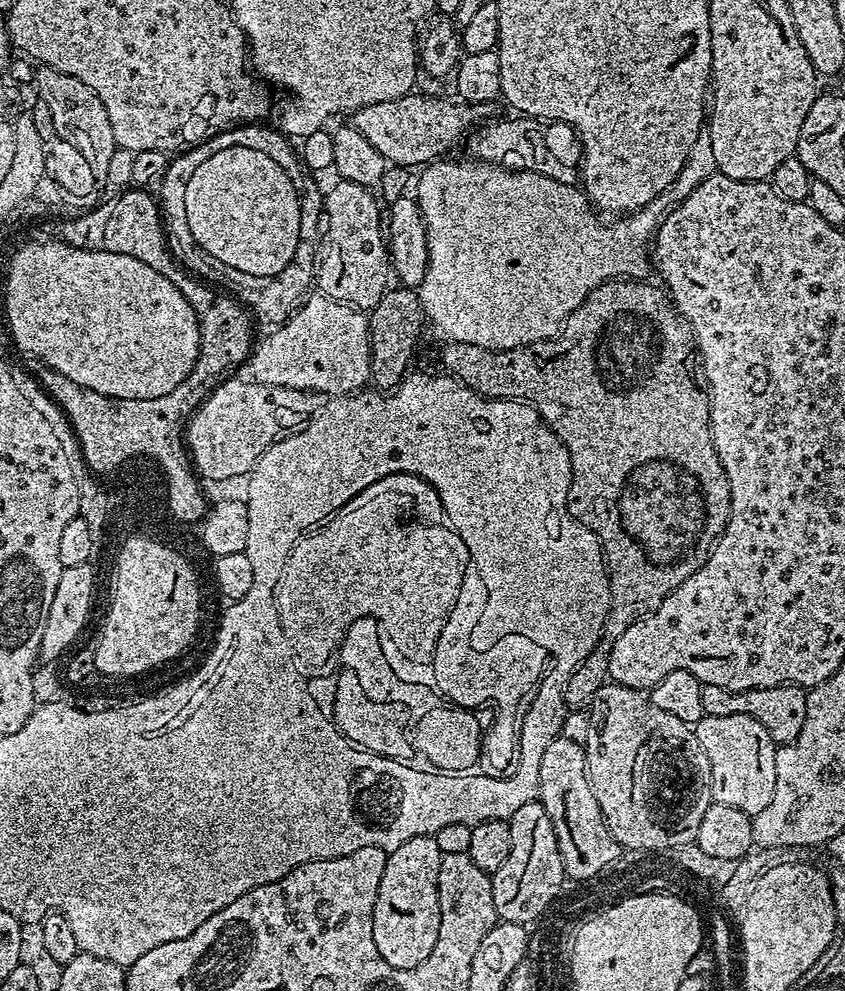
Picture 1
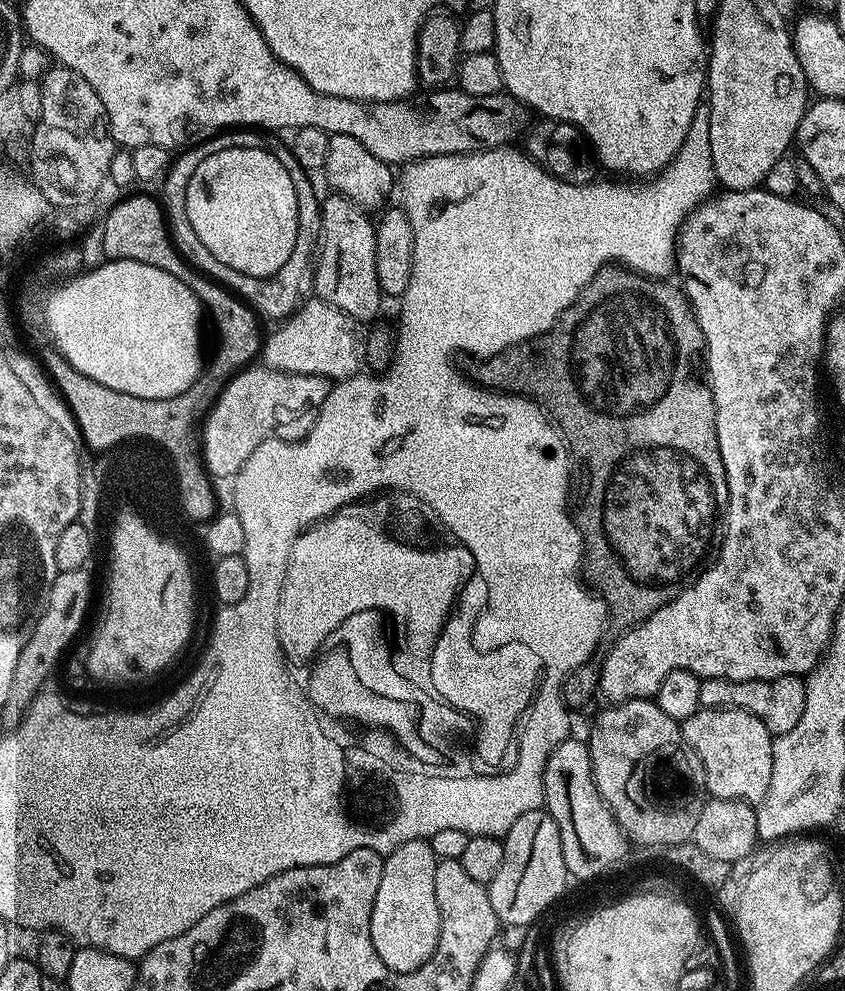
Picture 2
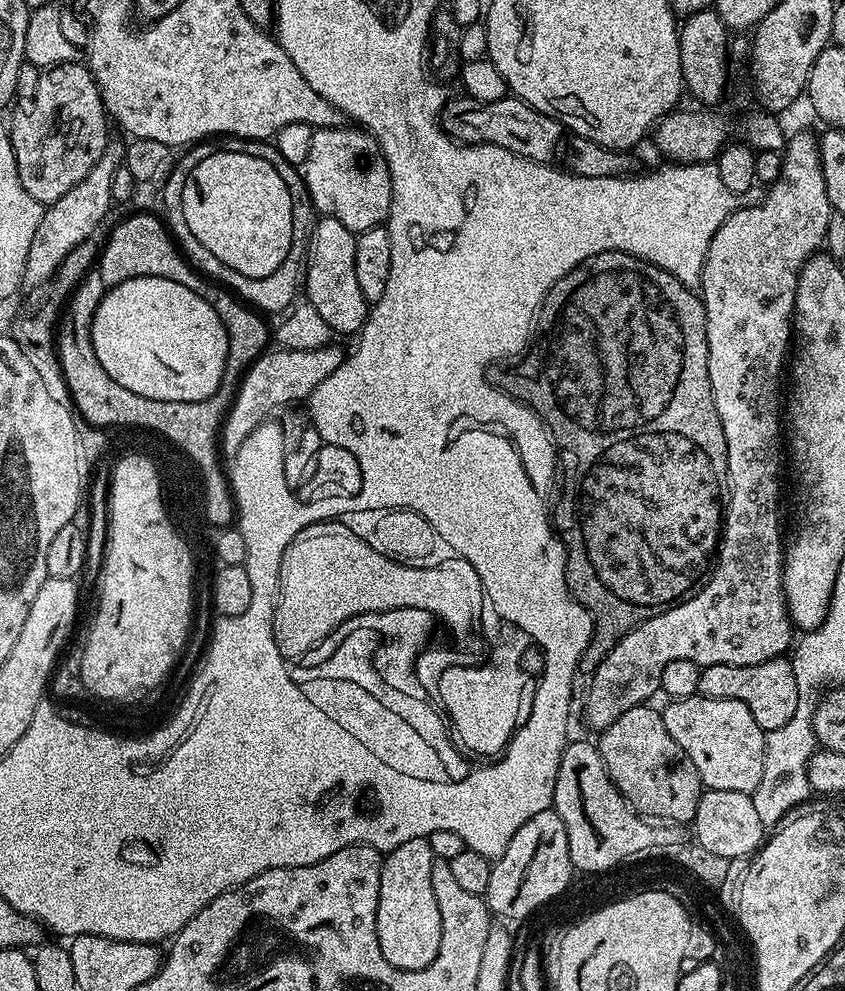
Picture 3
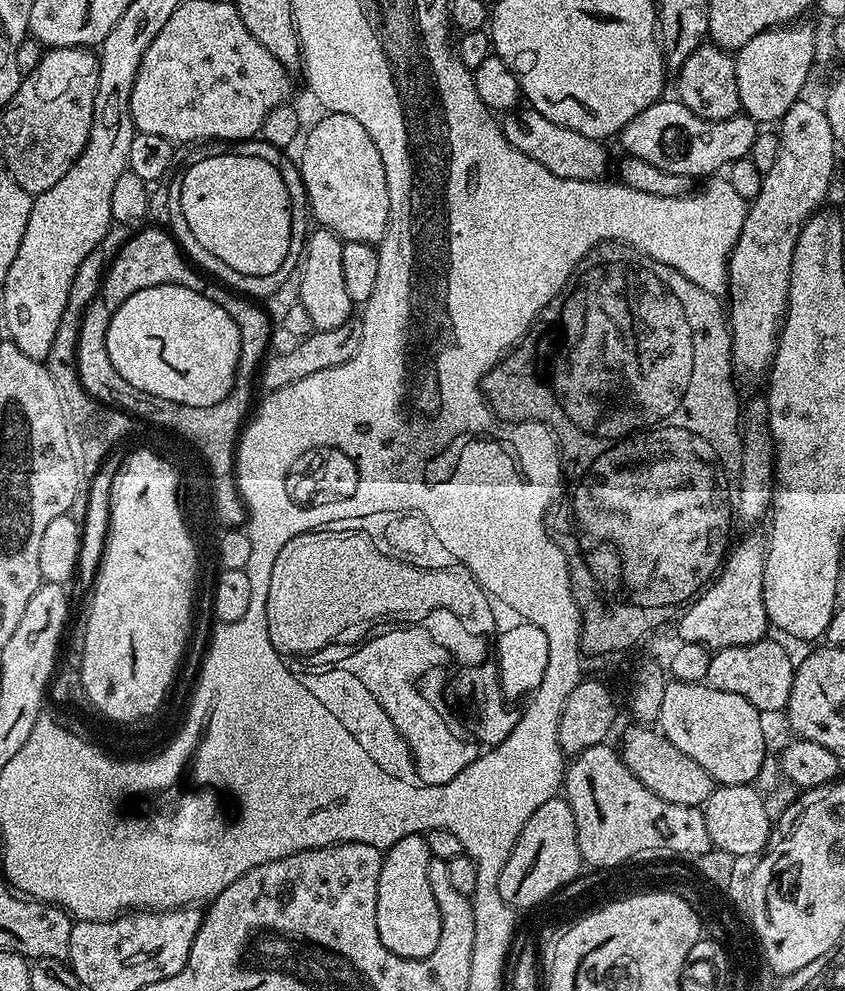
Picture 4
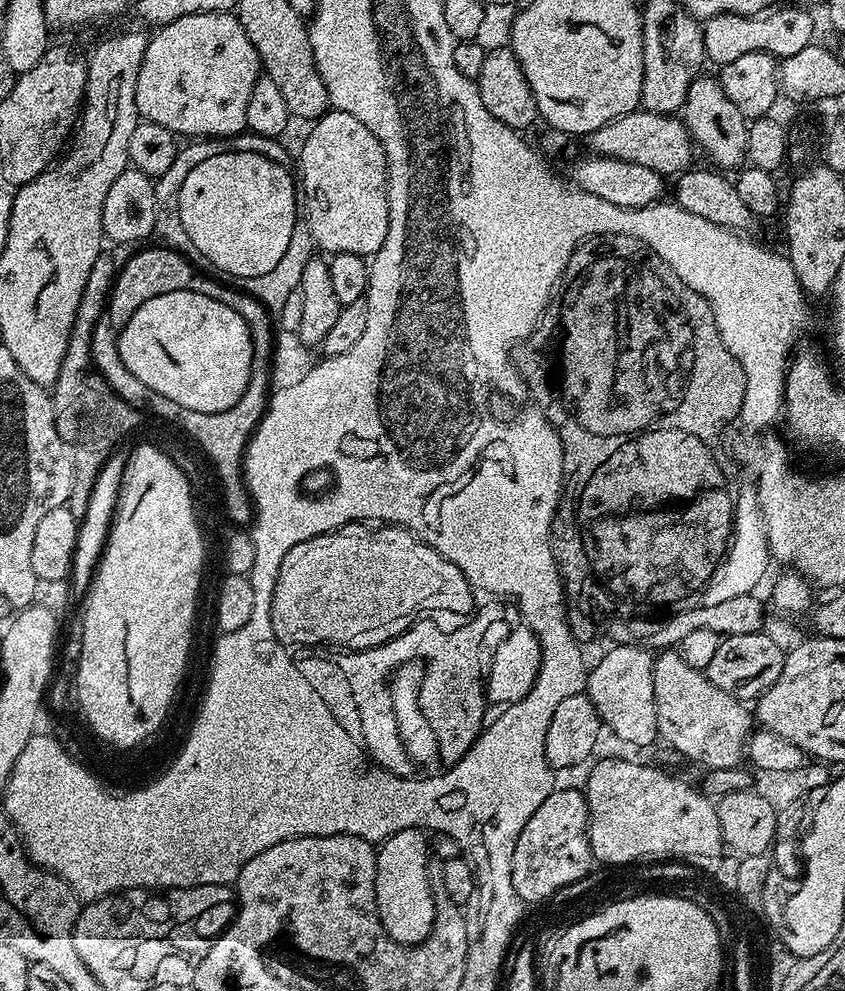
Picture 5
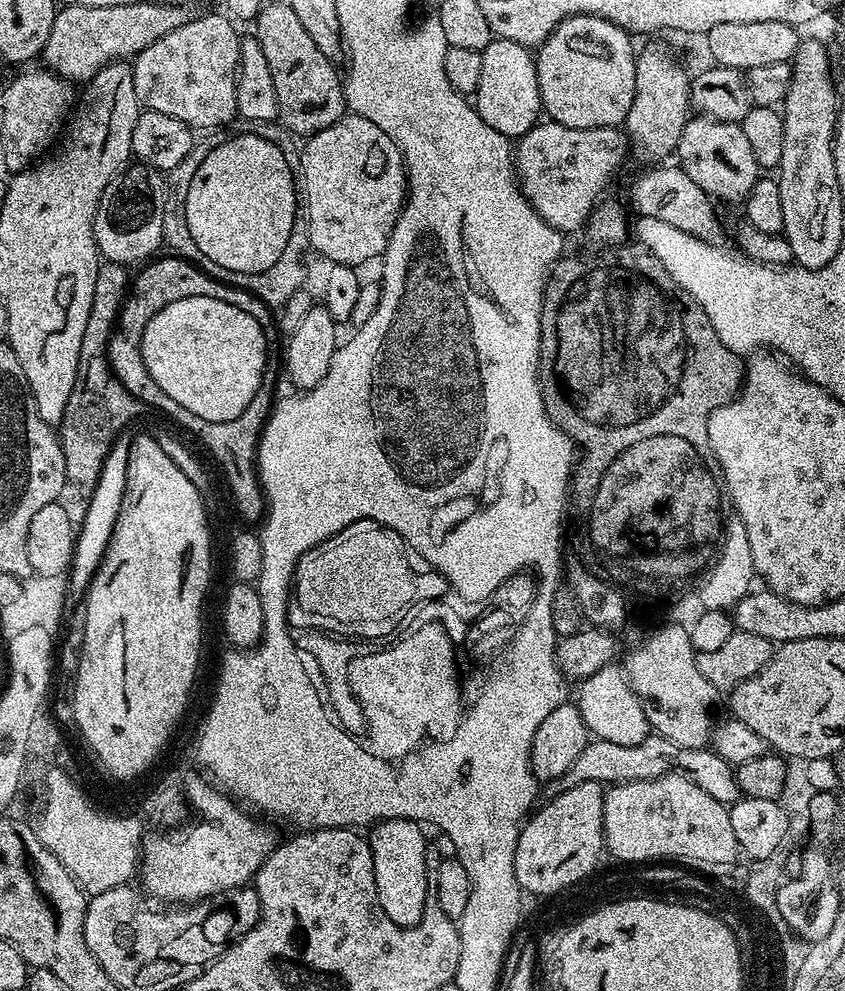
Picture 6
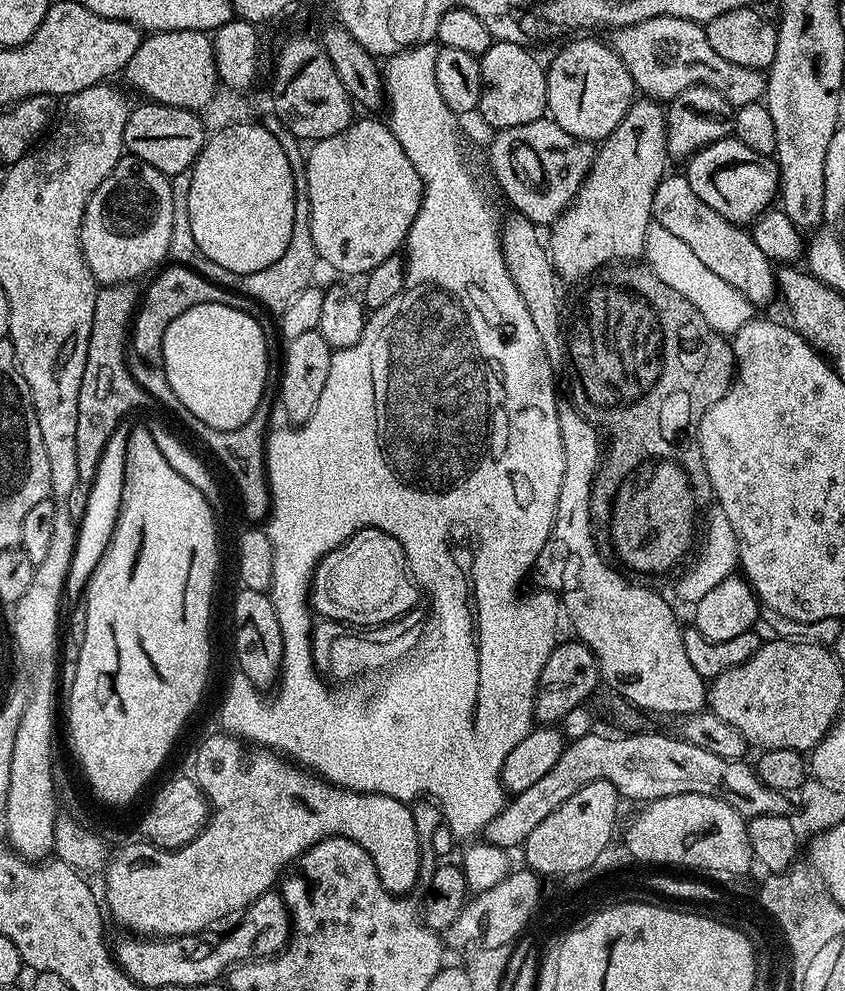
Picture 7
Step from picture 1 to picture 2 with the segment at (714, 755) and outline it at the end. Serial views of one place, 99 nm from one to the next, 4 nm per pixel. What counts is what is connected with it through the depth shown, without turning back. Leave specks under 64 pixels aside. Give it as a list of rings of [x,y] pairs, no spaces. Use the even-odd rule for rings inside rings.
[[[699,708],[692,716],[680,724],[684,741],[694,749],[704,767],[704,781],[708,787],[707,795],[718,800],[747,800],[755,806],[762,798],[766,798],[766,790],[770,790],[770,774],[772,773],[772,733],[762,726],[762,722],[754,714],[742,708]]]

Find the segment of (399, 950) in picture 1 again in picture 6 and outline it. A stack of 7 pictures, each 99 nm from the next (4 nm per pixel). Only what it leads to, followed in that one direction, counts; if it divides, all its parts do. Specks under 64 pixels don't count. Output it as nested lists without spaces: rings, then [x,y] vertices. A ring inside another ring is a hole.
[[[381,820],[371,825],[368,848],[372,851],[370,867],[374,874],[376,901],[380,909],[403,928],[413,928],[424,917],[430,881],[428,854],[430,844],[424,841],[425,829],[415,820]]]

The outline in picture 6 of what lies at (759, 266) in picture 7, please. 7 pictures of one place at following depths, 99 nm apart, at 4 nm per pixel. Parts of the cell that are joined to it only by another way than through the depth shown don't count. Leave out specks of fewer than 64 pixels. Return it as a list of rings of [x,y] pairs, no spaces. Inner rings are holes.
[[[652,166],[637,178],[632,184],[632,208],[631,211],[637,217],[649,216],[658,218],[658,222],[667,222],[670,226],[678,226],[678,230],[686,230],[699,240],[709,242],[719,241],[720,224],[716,221],[716,207],[713,201],[690,178],[690,174],[683,172],[678,166]]]

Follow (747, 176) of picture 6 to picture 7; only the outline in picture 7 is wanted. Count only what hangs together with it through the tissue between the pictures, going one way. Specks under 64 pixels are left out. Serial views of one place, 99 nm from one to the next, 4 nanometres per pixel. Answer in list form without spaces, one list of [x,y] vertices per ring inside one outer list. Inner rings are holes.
[[[735,138],[707,144],[688,157],[686,167],[690,190],[694,190],[710,210],[722,214],[722,218],[732,224],[747,225],[767,212],[773,207],[780,190],[780,169],[775,159],[758,155]]]

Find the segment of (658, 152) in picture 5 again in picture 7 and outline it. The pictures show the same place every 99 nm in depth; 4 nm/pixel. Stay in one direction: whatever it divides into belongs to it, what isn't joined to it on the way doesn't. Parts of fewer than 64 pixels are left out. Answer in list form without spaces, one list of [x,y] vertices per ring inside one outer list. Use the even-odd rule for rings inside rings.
[[[551,118],[526,122],[526,126],[501,128],[493,136],[496,137],[488,148],[488,160],[505,198],[533,224],[551,226],[578,194],[592,168],[596,148],[562,130]]]

